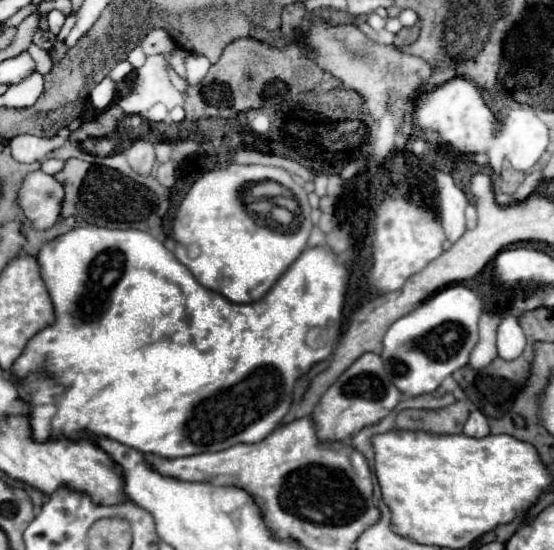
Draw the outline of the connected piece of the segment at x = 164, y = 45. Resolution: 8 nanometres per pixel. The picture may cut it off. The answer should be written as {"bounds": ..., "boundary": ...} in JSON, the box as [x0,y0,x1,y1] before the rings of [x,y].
{"bounds":[142,30,174,54],"boundary":[[[152,30],[144,40],[142,40],[142,50],[144,54],[166,54],[174,48],[172,38],[164,30]]]}

